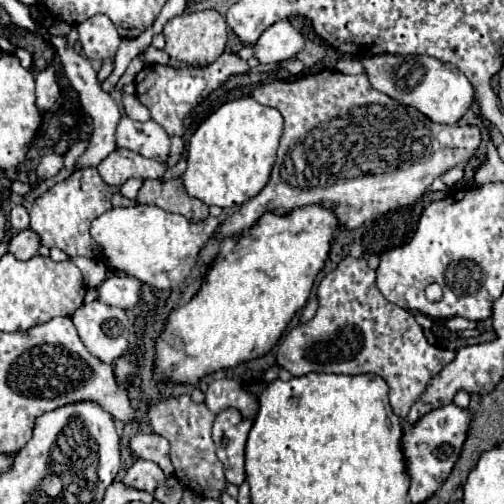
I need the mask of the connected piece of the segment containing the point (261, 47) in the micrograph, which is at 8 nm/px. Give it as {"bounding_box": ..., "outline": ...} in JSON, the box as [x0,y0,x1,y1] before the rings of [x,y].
{"bounding_box":[254,21,306,63],"outline":[[[278,21],[254,43],[260,63],[280,63],[296,57],[306,45],[306,35],[292,21]]]}

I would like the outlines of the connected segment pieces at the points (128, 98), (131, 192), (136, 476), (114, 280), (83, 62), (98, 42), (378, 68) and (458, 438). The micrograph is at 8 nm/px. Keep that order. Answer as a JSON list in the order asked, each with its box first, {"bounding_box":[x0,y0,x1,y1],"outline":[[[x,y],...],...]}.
[{"bounding_box":[122,91,150,121],"outline":[[[122,91],[122,103],[124,103],[124,111],[128,117],[132,117],[136,121],[148,121],[150,119],[148,109],[138,101],[136,95],[128,95]]]},{"bounding_box":[120,179,142,199],"outline":[[[130,179],[130,181],[126,181],[122,187],[120,187],[120,193],[124,195],[124,197],[128,197],[128,199],[134,199],[136,197],[136,191],[142,187],[142,179]]]},{"bounding_box":[124,459,166,493],"outline":[[[138,459],[124,477],[124,485],[140,491],[148,491],[148,493],[154,493],[154,489],[164,481],[166,481],[166,475],[162,473],[162,469],[156,463],[144,461],[144,459]]]},{"bounding_box":[98,275,140,309],"outline":[[[112,275],[98,287],[98,299],[120,309],[134,309],[140,303],[140,281],[136,277]]]},{"bounding_box":[42,31,120,171],"outline":[[[44,31],[42,37],[44,37],[50,45],[56,47],[56,51],[58,51],[58,55],[60,55],[60,59],[62,59],[62,65],[64,65],[64,73],[68,75],[72,87],[78,91],[80,103],[82,103],[82,107],[84,107],[84,113],[92,119],[90,145],[88,145],[88,149],[76,159],[76,171],[88,169],[88,167],[98,167],[100,161],[104,161],[104,157],[108,157],[108,155],[116,149],[114,131],[116,131],[116,125],[118,125],[118,119],[120,119],[120,109],[118,109],[114,97],[102,89],[102,83],[98,81],[96,71],[92,69],[90,61],[88,61],[84,55],[76,53],[76,49],[74,49],[72,45],[68,45],[68,39],[66,39],[66,37],[62,37],[62,35],[52,35],[52,33],[48,33],[48,31]]]},{"bounding_box":[78,15,120,59],"outline":[[[94,15],[78,25],[80,45],[88,59],[112,59],[120,45],[120,35],[106,15]]]},{"bounding_box":[364,55,474,125],"outline":[[[374,55],[364,57],[366,75],[374,89],[386,93],[388,97],[416,107],[434,123],[454,125],[474,103],[474,87],[468,77],[454,65],[440,63],[428,55]]]},{"bounding_box":[400,403,470,503],"outline":[[[452,403],[452,405],[426,413],[420,421],[416,421],[416,425],[410,425],[404,429],[400,445],[402,445],[404,459],[406,459],[406,473],[410,477],[408,499],[412,503],[426,501],[442,487],[442,483],[450,475],[450,471],[460,455],[462,443],[466,439],[468,423],[470,423],[468,409],[460,409]]]}]

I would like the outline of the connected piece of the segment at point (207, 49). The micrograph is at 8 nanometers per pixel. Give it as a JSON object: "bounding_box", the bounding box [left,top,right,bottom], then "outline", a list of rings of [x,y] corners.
{"bounding_box":[164,11,228,67],"outline":[[[194,11],[194,13],[184,13],[178,17],[172,17],[164,25],[164,37],[166,37],[166,53],[172,59],[178,59],[186,65],[194,67],[204,67],[216,61],[226,47],[228,39],[228,25],[226,19],[218,11]]]}

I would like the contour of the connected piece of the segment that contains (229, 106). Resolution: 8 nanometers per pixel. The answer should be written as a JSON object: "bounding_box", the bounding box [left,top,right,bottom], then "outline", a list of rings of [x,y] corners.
{"bounding_box":[182,97,280,207],"outline":[[[252,97],[224,103],[190,137],[188,167],[182,175],[186,193],[218,207],[234,207],[252,199],[270,179],[280,135],[280,111],[256,103]]]}

